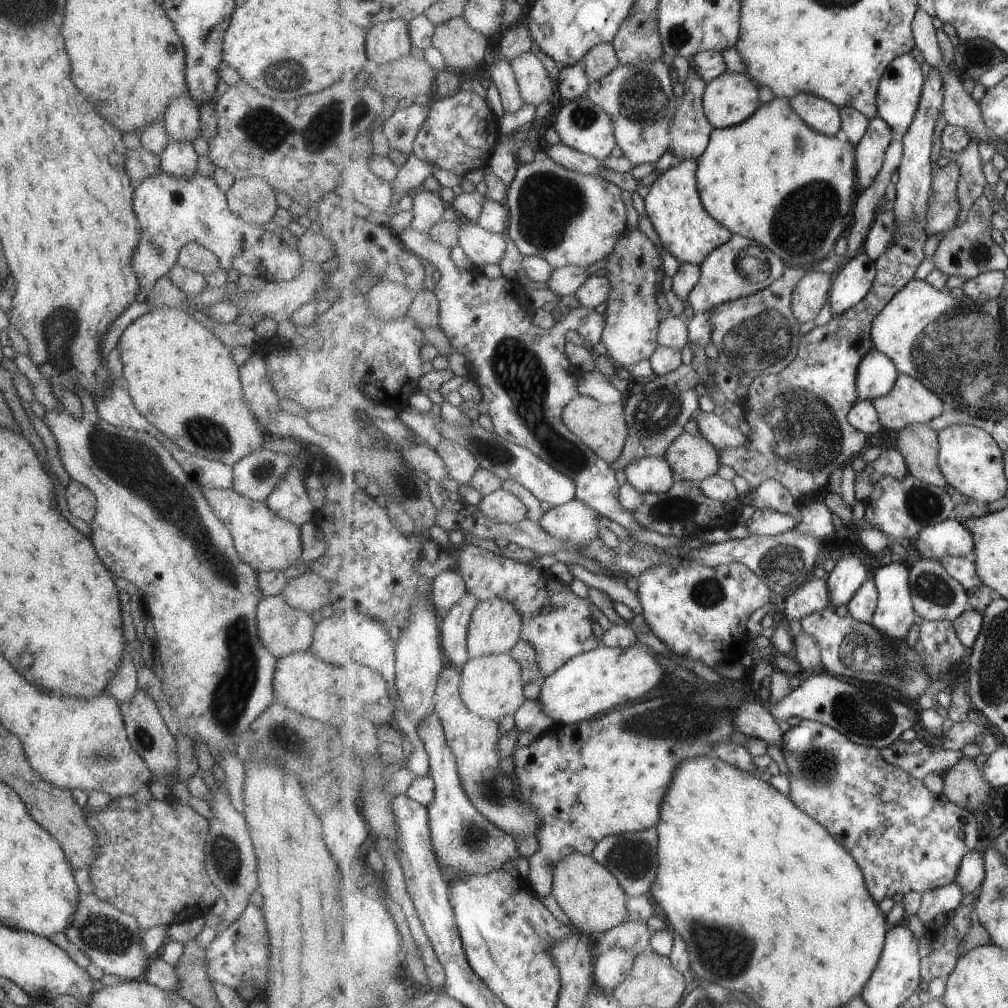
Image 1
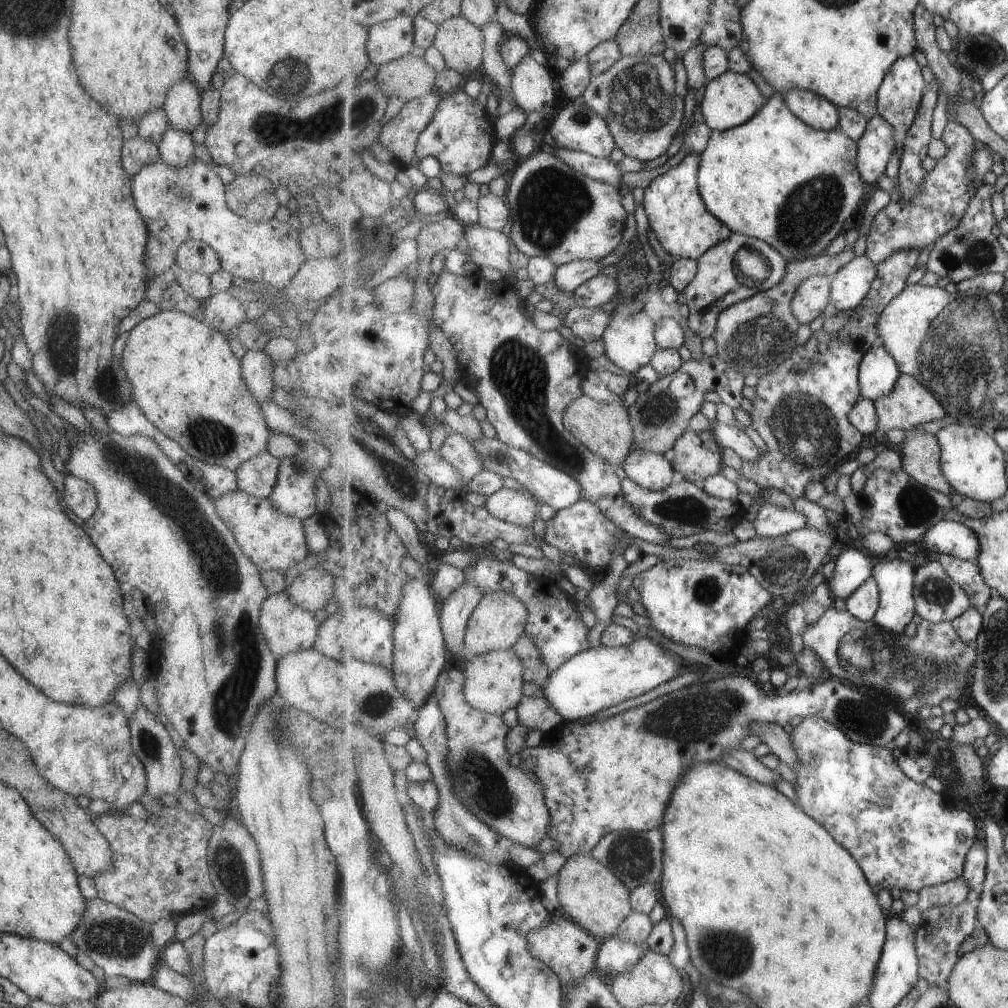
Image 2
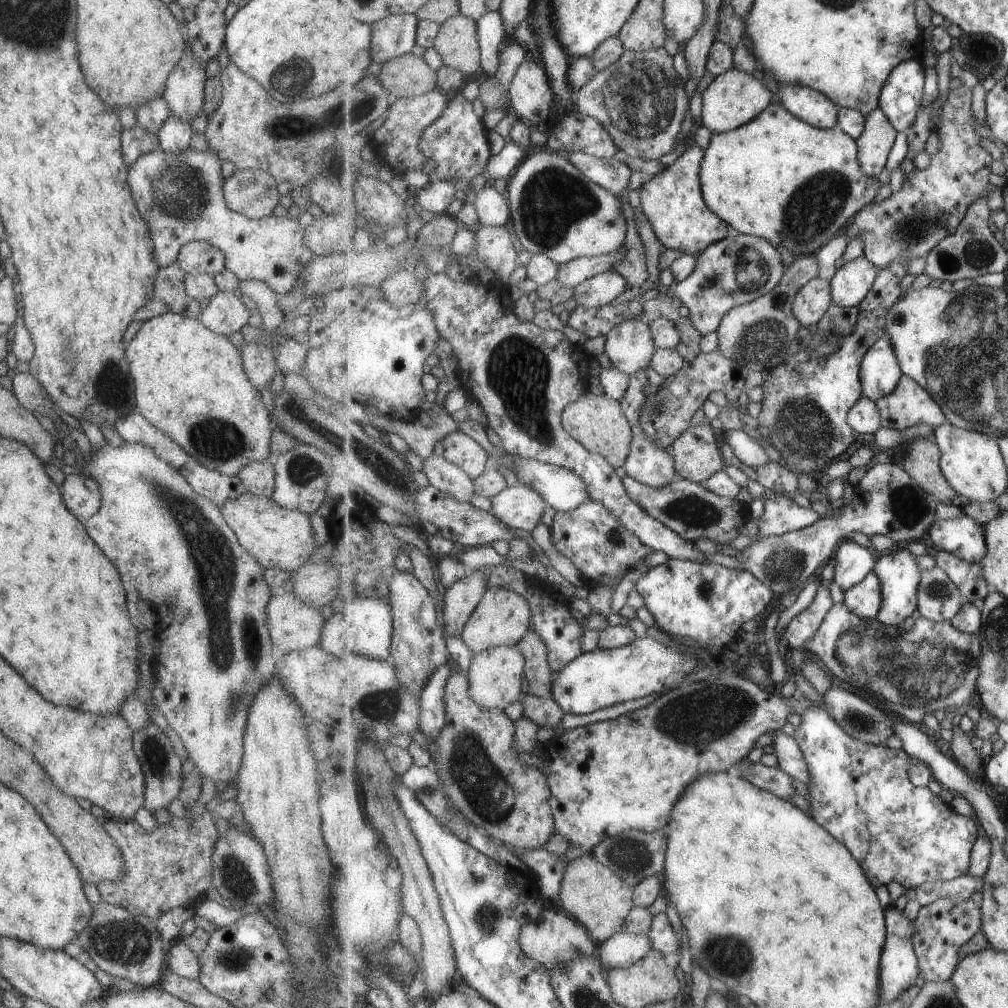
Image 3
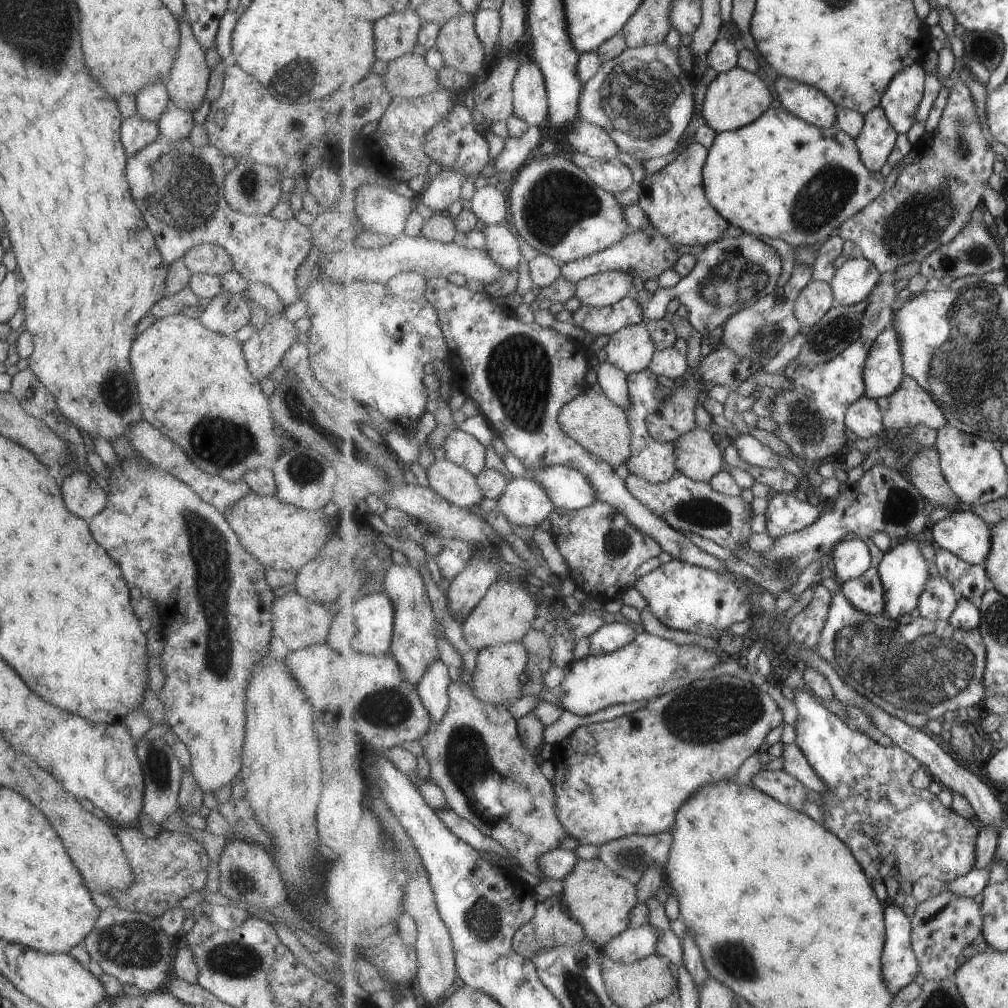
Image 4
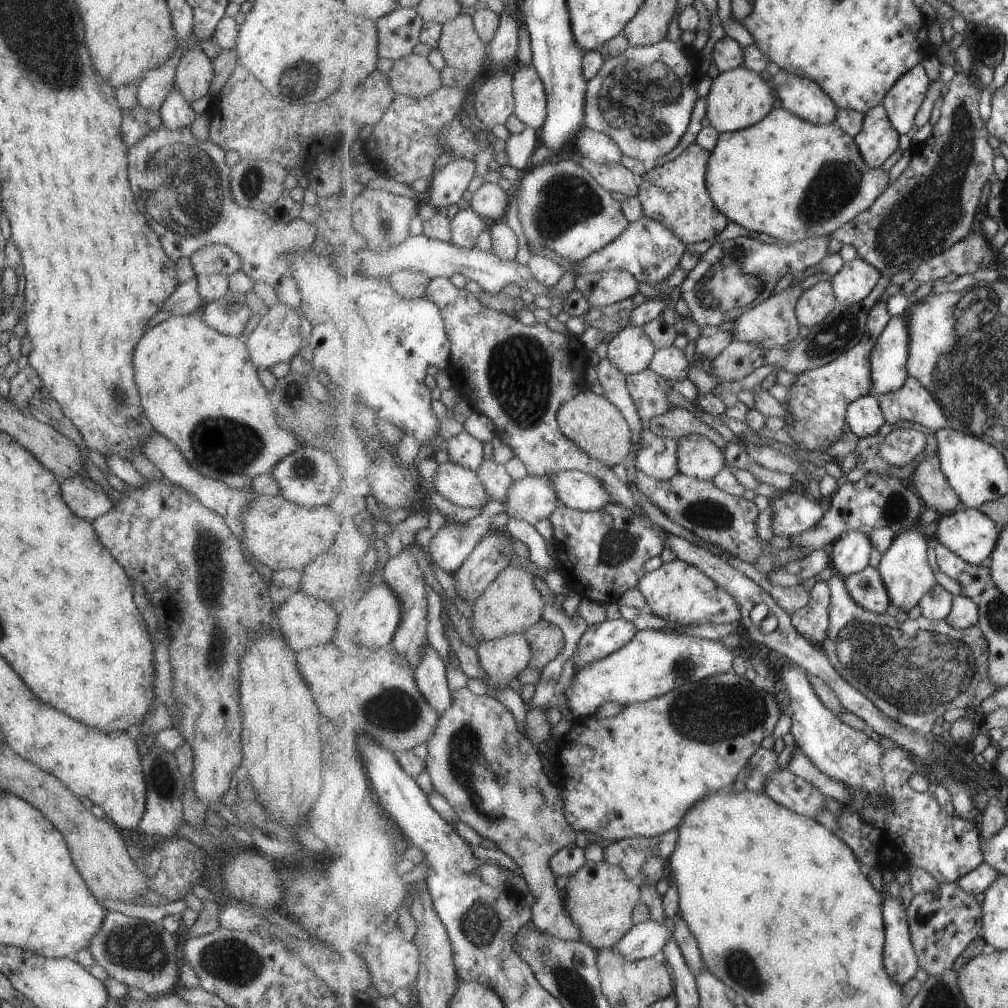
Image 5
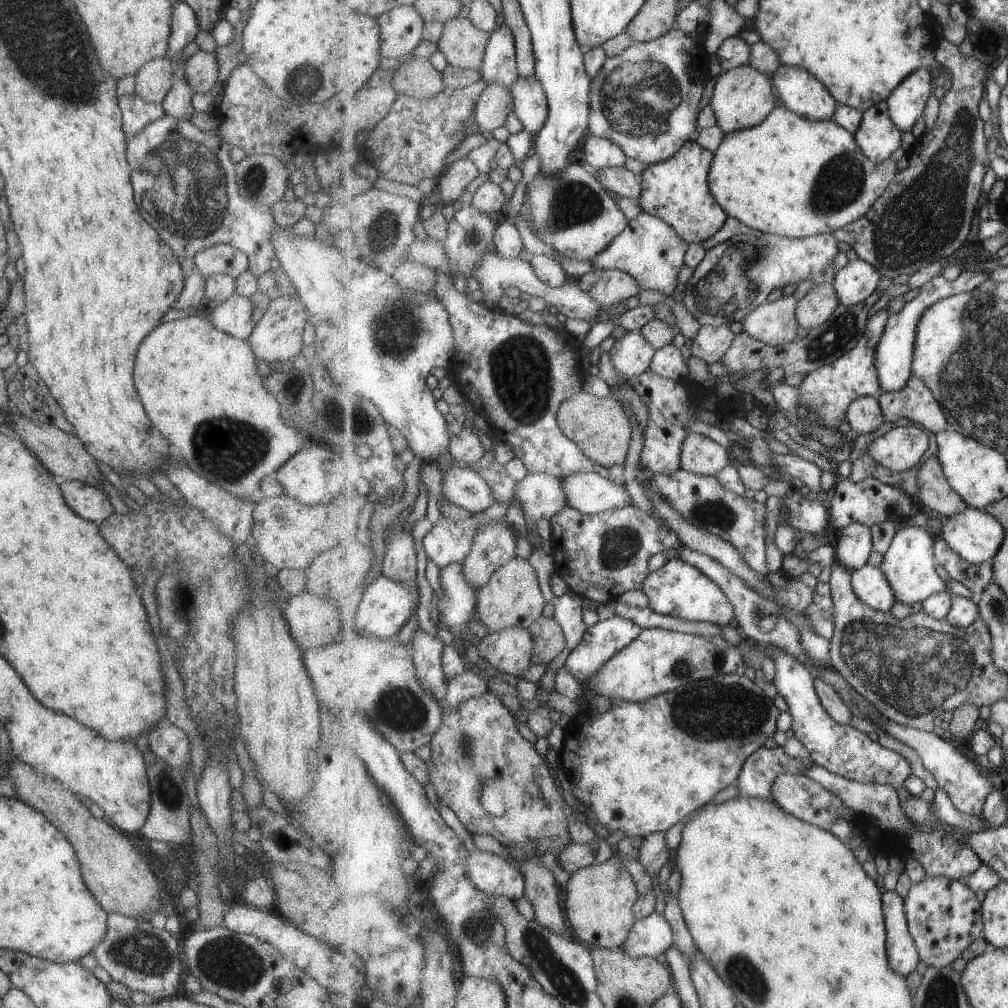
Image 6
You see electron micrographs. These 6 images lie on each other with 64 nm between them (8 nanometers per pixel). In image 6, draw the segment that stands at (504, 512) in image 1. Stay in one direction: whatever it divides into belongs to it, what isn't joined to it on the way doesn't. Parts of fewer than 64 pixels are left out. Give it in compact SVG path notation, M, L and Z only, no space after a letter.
M529 473L519 481L516 498L534 522L550 520L569 505L564 480L546 473Z

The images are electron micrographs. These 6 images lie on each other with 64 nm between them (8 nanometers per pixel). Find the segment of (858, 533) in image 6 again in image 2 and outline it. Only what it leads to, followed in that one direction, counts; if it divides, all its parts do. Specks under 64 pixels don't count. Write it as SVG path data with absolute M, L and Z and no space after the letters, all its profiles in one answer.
M845 548L835 559L835 569L828 581L836 598L846 601L874 574L871 554L864 548Z

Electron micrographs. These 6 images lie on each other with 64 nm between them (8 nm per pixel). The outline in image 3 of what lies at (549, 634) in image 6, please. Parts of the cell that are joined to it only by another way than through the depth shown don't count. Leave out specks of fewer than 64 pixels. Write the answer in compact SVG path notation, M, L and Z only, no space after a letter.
M529 629L523 640L518 643L519 648L525 653L526 666L524 676L529 680L531 693L541 698L552 698L551 665L549 662L549 648L543 638Z

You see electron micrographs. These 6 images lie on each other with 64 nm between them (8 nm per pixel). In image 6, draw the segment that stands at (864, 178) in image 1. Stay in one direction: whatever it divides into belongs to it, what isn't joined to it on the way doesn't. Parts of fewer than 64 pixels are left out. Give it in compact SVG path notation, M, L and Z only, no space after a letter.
M886 101L879 102L864 113L862 128L855 137L861 149L877 163L890 159L903 142L903 132L893 121Z

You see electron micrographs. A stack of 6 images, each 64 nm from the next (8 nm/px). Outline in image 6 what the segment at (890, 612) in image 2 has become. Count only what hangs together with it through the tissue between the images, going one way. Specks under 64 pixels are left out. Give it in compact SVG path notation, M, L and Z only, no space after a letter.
M905 527L894 537L889 551L883 556L880 570L887 576L889 583L895 590L897 601L902 604L913 605L923 602L932 595L949 591L949 586L937 572L937 559L934 552L935 540L928 527Z

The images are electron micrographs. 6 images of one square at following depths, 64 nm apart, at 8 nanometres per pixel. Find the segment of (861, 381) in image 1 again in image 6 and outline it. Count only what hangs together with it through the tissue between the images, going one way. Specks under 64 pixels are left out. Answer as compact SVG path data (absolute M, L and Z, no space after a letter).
M963 270L959 276L949 282L943 276L934 277L927 282L919 292L919 295L906 302L903 308L897 314L890 314L886 330L884 331L881 343L877 350L877 371L882 385L883 392L899 391L911 381L913 374L913 364L915 359L915 346L917 343L918 327L924 314L937 302L942 299L966 292L976 290L983 282L986 282L987 271L968 271Z

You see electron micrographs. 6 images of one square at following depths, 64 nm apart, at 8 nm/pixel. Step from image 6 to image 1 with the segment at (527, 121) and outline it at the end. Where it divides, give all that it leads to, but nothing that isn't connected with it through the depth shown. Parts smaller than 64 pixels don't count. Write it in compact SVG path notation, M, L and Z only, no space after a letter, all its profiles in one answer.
M533 48L517 56L510 63L513 65L525 103L541 106L553 100L556 86L549 76L549 70L543 66L543 62L534 53Z

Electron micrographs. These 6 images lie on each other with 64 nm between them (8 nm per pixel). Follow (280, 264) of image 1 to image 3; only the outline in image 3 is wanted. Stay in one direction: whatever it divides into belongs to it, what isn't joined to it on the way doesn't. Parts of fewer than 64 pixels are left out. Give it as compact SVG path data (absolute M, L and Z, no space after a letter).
M157 147L153 152L139 156L131 168L127 168L127 182L131 196L135 201L141 218L147 225L153 245L153 256L159 268L165 268L176 261L178 250L187 242L205 241L223 254L225 269L239 280L265 282L279 296L292 290L301 266L309 262L311 252L303 246L305 227L289 217L280 218L273 215L267 218L248 219L227 208L222 195L223 178L221 162L213 152L199 152L189 147L183 152L163 152Z

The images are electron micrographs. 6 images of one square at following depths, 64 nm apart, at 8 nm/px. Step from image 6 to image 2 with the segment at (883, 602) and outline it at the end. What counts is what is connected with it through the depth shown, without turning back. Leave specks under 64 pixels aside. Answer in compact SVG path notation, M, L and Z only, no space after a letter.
M875 575L845 601L846 609L862 621L873 621L880 606L880 588Z

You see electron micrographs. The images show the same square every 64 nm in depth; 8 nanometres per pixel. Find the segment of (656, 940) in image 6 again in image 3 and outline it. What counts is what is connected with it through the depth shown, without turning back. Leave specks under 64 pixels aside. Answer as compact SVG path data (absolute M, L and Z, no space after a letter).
M619 931L599 945L601 962L605 969L626 969L645 958L653 949L648 934Z

